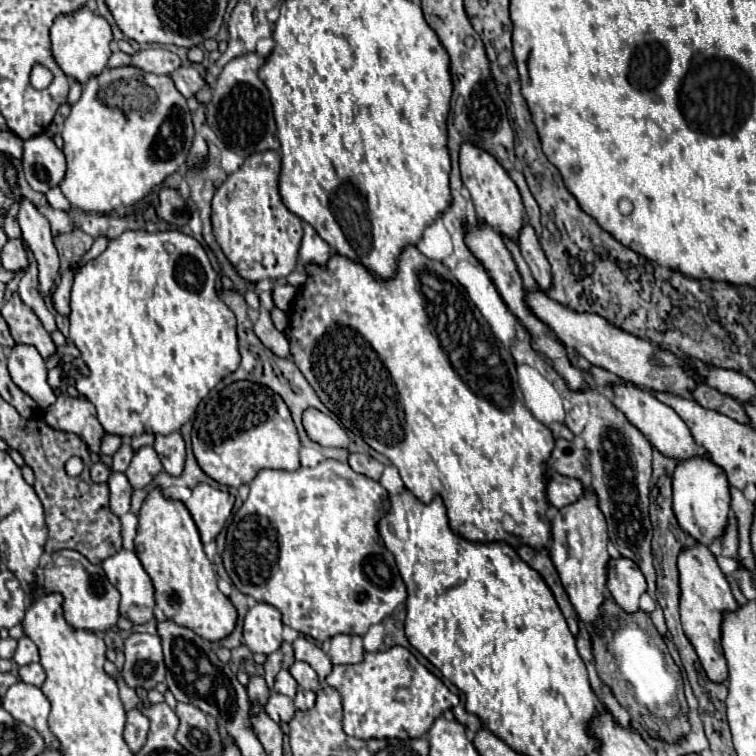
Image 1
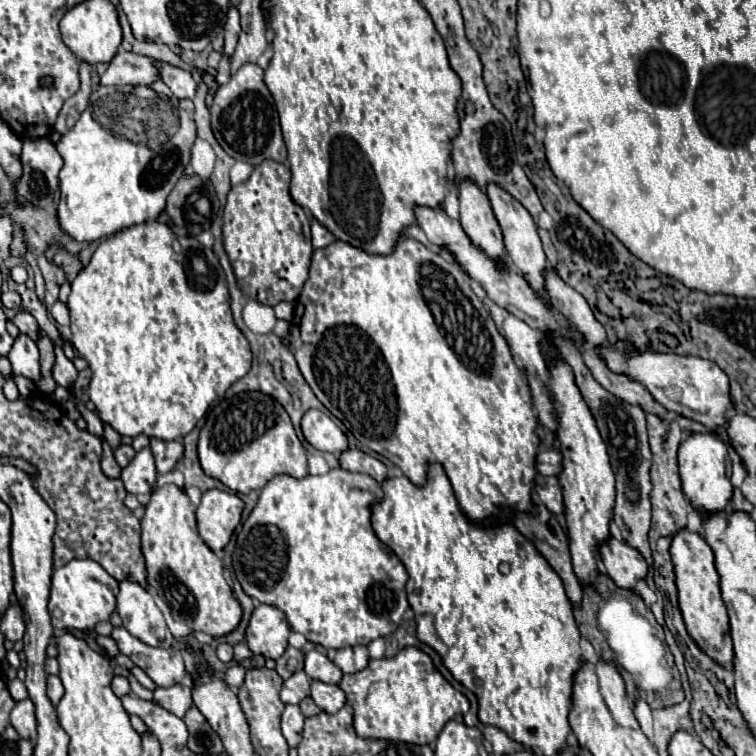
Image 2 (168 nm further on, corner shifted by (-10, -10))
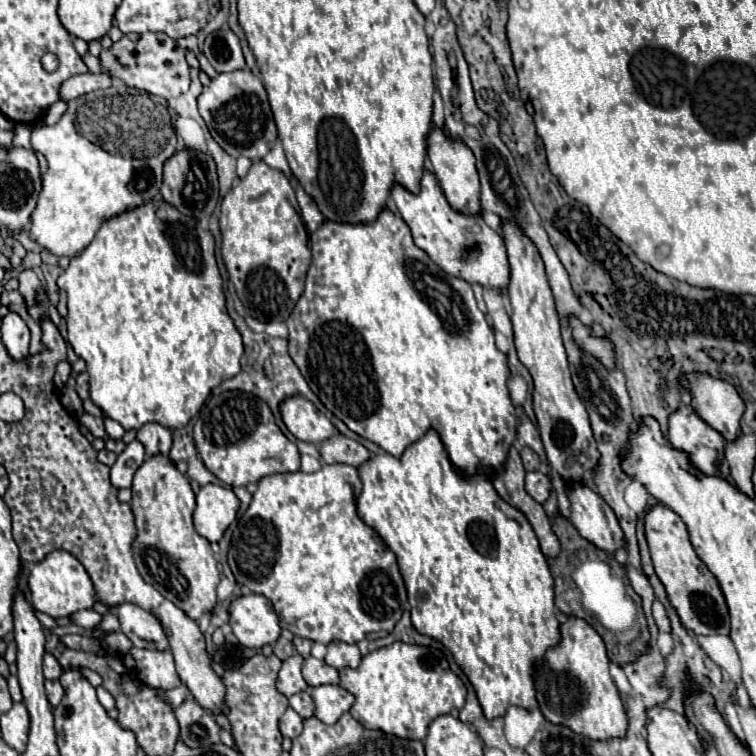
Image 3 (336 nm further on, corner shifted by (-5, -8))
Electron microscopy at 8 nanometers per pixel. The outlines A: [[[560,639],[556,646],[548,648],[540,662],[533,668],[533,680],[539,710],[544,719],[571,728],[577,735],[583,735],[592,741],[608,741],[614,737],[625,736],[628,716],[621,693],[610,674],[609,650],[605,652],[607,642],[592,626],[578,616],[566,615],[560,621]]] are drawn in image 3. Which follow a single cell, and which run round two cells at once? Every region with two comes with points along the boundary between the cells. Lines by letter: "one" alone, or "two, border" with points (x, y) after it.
A: one

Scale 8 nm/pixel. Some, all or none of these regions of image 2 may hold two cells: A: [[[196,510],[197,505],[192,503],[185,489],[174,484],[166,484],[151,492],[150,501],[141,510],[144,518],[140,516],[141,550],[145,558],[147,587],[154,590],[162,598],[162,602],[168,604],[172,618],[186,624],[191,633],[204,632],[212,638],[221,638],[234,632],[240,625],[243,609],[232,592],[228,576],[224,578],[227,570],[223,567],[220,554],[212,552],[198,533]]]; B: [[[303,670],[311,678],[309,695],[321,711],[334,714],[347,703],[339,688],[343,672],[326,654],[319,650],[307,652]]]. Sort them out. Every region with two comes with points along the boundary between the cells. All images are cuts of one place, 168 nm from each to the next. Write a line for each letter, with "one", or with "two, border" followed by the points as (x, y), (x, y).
A: one
B: two, border (311, 681), (318, 679), (338, 685)

